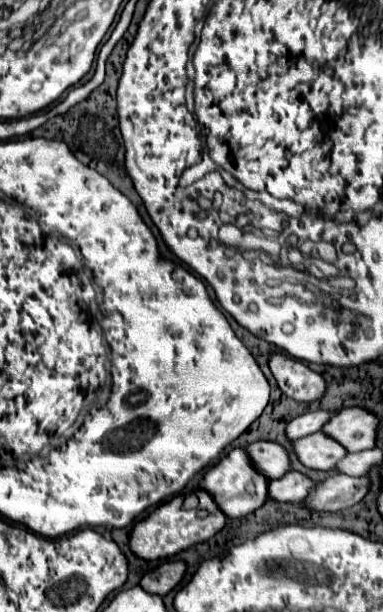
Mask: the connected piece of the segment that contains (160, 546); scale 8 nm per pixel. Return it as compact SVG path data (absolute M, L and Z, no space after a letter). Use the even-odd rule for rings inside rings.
M201 491L197 507L191 511L185 511L183 497L175 495L167 503L153 509L145 519L141 519L139 523L133 525L133 529L129 533L129 549L133 551L133 555L137 555L139 559L145 559L145 561L167 559L167 557L177 555L183 549L189 549L191 545L211 539L215 533L219 533L223 529L225 519L227 517L219 511L219 507L215 507L215 501L205 491Z

